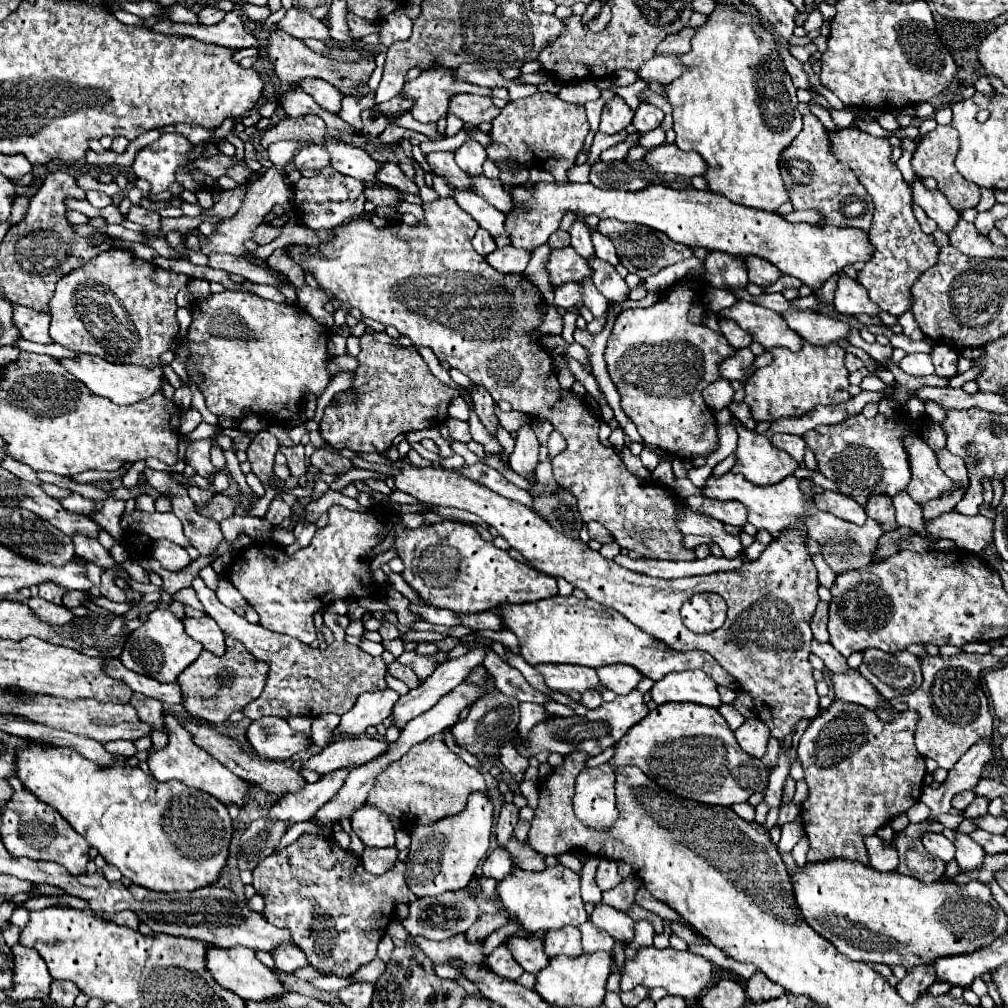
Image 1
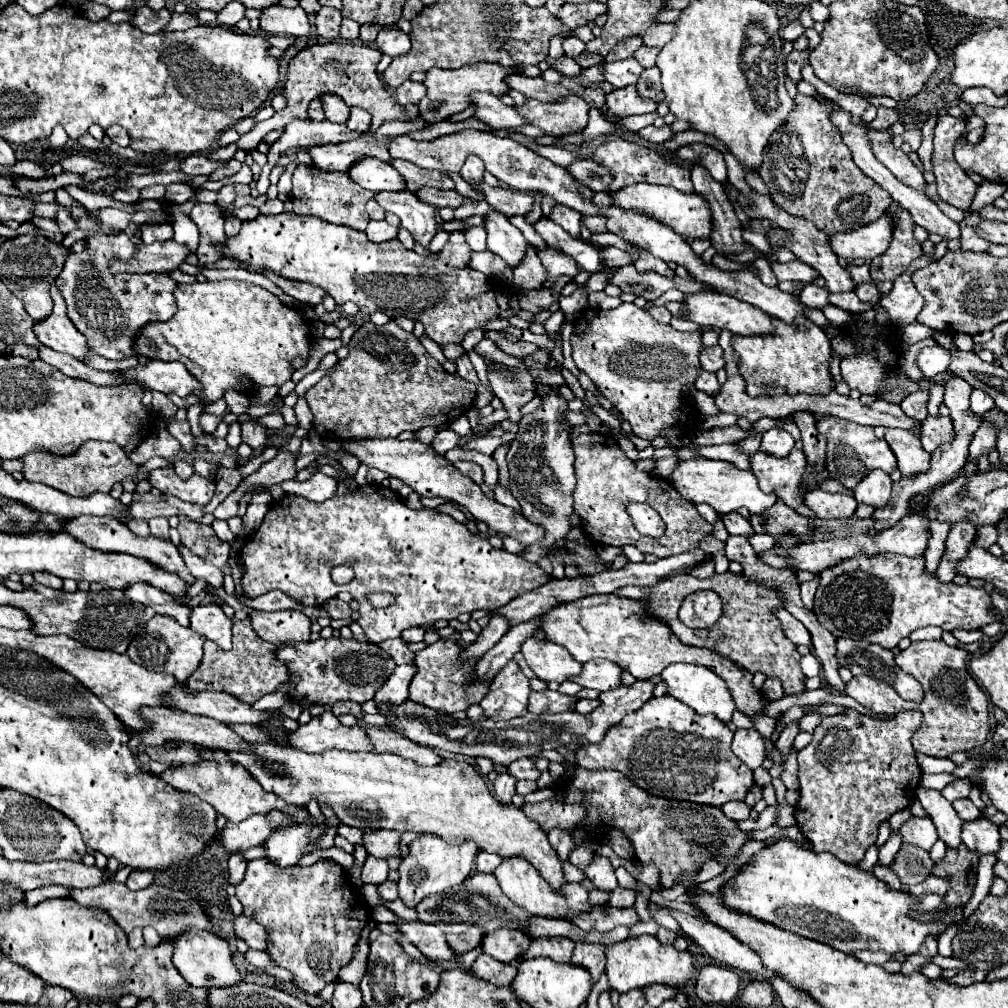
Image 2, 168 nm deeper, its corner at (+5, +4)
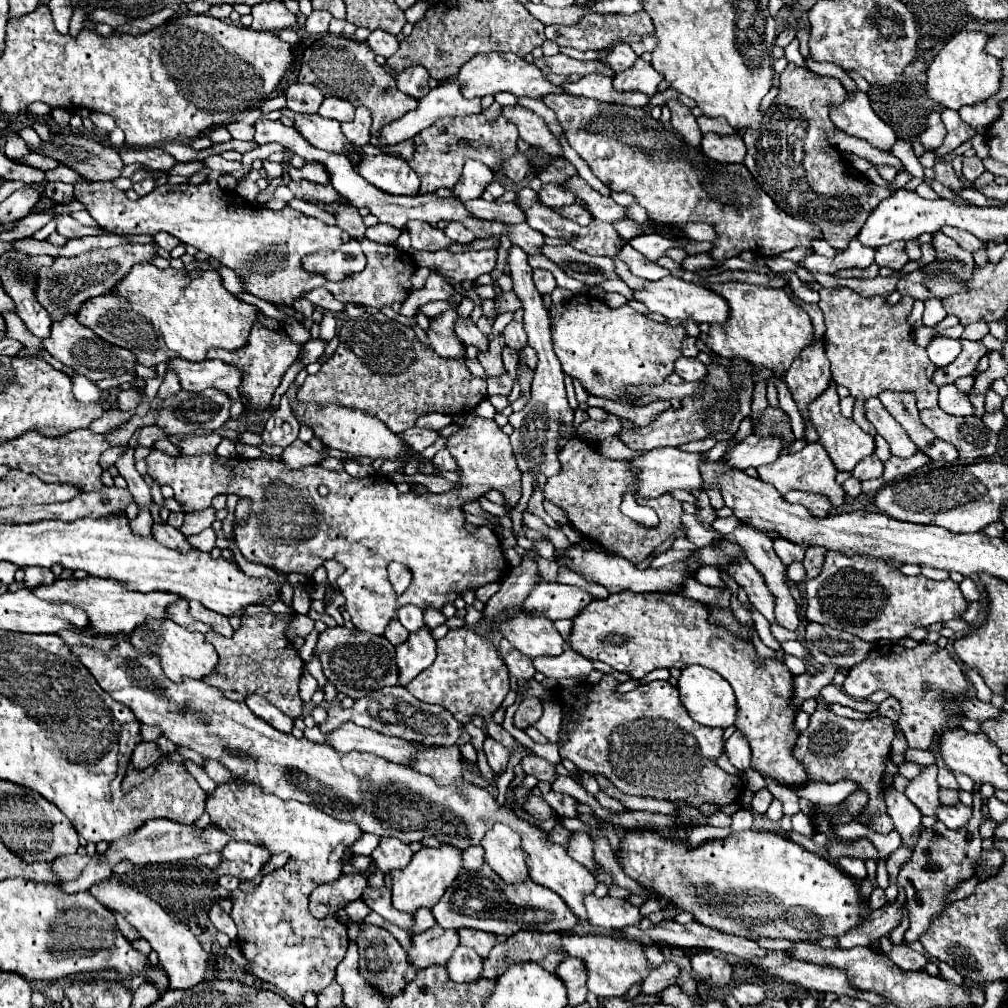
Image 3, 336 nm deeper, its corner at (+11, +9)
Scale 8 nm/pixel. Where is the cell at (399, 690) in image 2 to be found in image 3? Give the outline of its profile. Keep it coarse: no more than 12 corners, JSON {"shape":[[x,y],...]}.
{"shape":[[426,625],[396,647],[398,685],[410,683],[436,659]]}

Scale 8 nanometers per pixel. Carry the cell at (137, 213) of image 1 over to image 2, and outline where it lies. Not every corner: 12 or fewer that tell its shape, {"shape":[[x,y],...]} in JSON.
{"shape":[[140,224],[144,244],[170,240],[174,230],[164,224]]}

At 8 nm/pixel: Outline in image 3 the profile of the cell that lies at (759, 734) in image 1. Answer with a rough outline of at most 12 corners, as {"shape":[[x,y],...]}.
{"shape":[[742,731],[726,741],[726,755],[738,771],[750,769],[750,745]]}

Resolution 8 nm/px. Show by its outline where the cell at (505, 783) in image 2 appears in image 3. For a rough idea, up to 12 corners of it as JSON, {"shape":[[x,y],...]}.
{"shape":[[492,737],[484,741],[484,753],[494,773],[502,773],[510,753]]}

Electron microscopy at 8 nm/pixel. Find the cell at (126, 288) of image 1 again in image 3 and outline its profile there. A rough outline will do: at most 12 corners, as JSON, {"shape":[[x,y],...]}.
{"shape":[[48,183],[44,195],[56,203],[70,203],[74,187]]}

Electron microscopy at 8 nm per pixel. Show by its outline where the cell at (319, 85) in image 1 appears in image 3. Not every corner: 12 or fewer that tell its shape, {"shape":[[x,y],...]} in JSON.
{"shape":[[326,97],[318,113],[340,123],[354,119],[354,107]]}

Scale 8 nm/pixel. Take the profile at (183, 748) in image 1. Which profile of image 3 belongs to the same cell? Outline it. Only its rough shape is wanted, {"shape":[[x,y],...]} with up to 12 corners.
{"shape":[[254,783],[206,799],[210,825],[288,853],[230,917],[250,973],[320,993],[348,929],[308,895],[342,875],[356,823]]}

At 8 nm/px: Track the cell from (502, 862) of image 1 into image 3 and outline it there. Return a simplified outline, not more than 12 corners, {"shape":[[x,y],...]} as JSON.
{"shape":[[480,845],[462,853],[462,867],[474,871],[484,863]]}

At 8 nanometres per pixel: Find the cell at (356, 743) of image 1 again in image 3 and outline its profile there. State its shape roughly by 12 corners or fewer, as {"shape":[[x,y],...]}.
{"shape":[[465,727],[454,747],[422,753],[414,771],[438,785],[460,785],[459,745],[471,741]]}

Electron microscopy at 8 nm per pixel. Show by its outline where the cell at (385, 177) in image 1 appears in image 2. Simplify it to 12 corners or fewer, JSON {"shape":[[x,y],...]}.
{"shape":[[424,186],[416,192],[426,204],[456,208],[462,196],[456,190]]}

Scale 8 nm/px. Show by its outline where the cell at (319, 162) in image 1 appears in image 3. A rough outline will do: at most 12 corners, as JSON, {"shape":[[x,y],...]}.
{"shape":[[440,83],[418,101],[418,109],[386,125],[380,137],[396,145],[442,117],[480,111],[458,83]]}

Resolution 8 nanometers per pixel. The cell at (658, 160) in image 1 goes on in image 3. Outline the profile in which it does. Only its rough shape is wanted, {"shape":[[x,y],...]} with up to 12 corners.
{"shape":[[706,133],[702,151],[720,163],[742,163],[742,133]]}

